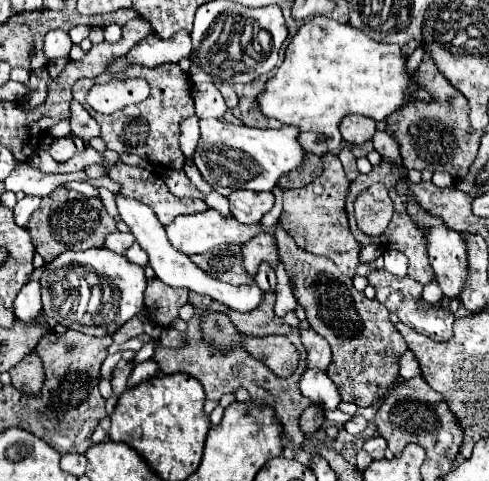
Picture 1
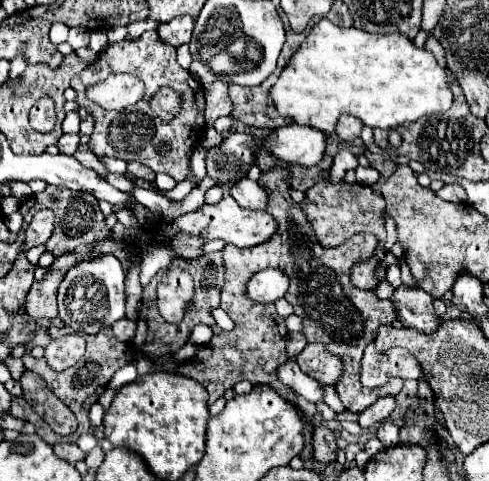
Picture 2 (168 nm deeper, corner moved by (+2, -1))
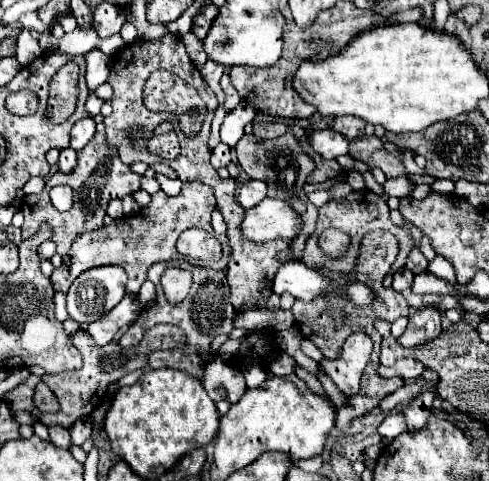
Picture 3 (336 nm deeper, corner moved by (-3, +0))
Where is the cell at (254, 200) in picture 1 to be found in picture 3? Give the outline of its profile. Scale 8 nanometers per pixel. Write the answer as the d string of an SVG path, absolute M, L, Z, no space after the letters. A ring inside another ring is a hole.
M247 180L239 186L239 202L245 210L257 206L265 196L267 196L267 186L261 180Z

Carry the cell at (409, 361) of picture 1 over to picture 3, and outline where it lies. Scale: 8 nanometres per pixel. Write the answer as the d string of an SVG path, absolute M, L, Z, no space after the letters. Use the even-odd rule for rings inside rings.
M403 358L403 360L397 360L395 366L391 366L391 368L381 366L377 374L379 374L381 378L399 376L399 378L403 378L403 380L415 380L415 378L419 378L423 372L425 372L425 366L423 366L419 360Z

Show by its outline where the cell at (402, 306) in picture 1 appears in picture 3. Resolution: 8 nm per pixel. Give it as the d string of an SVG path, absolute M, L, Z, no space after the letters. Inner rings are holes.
M437 304L421 306L409 316L407 330L399 338L403 346L417 346L429 342L441 334L441 310Z

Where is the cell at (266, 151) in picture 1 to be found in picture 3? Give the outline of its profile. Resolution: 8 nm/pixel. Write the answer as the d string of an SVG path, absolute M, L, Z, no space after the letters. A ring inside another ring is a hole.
M331 128L313 130L309 134L309 144L323 158L337 158L343 154L349 154L349 140L337 132L333 132Z

